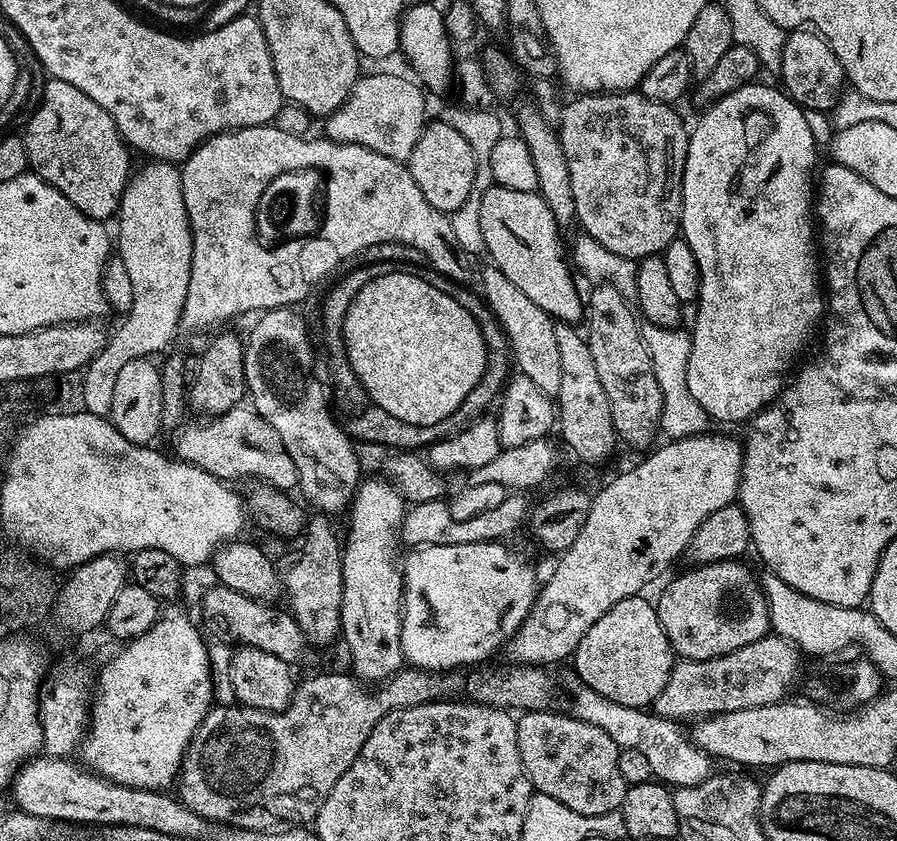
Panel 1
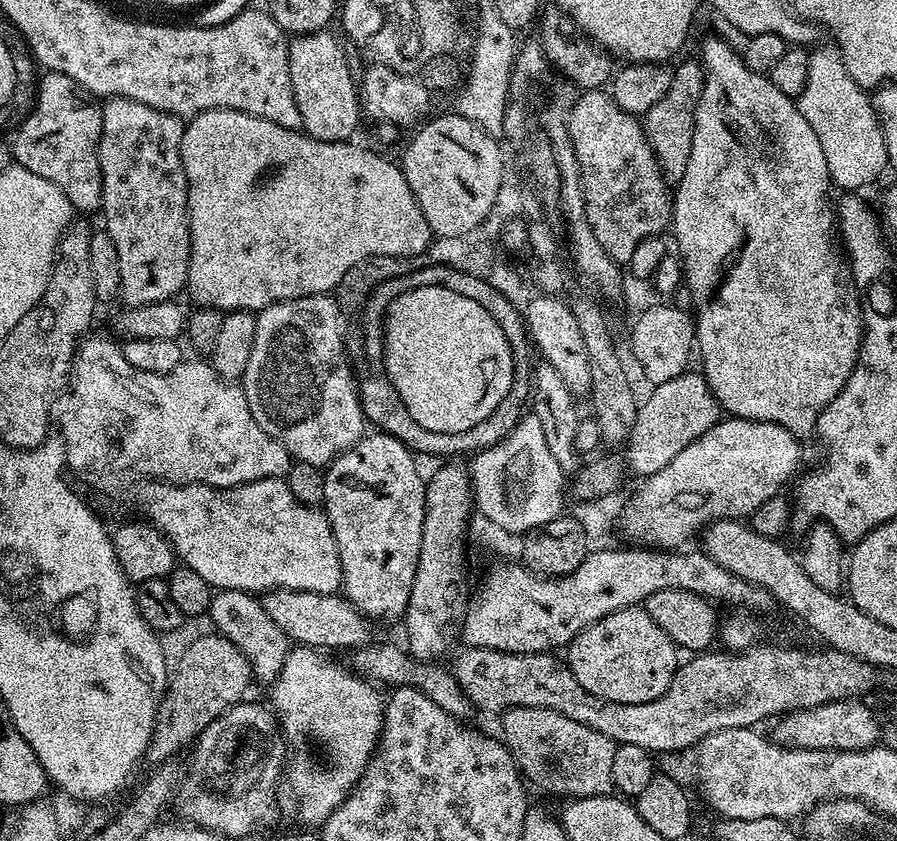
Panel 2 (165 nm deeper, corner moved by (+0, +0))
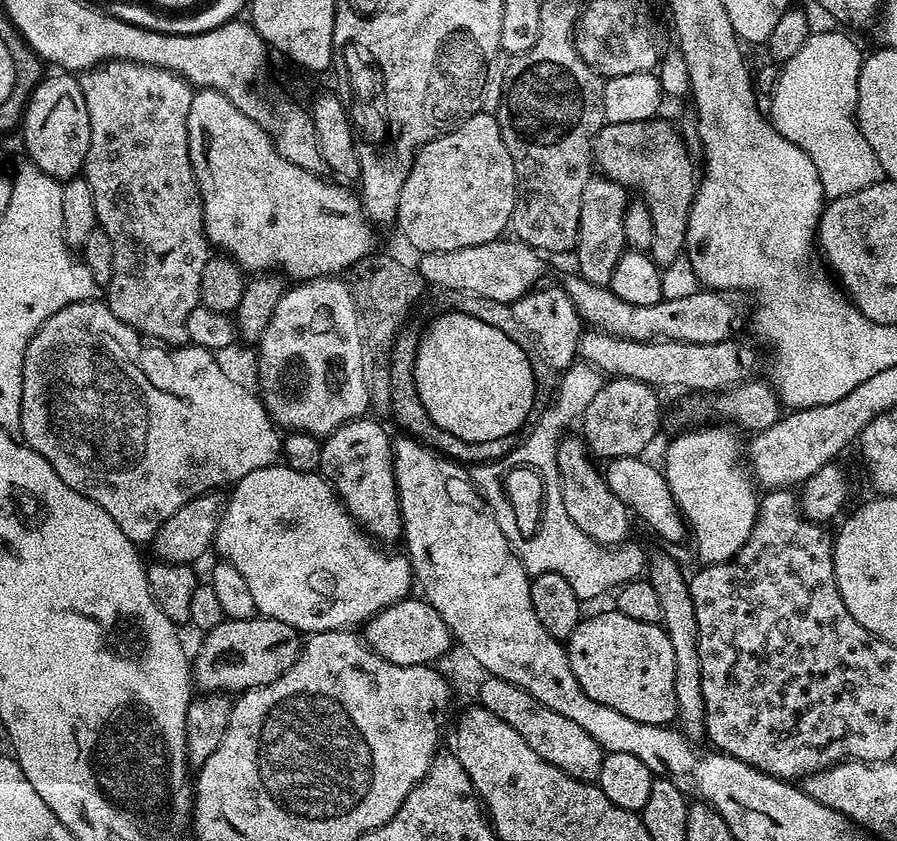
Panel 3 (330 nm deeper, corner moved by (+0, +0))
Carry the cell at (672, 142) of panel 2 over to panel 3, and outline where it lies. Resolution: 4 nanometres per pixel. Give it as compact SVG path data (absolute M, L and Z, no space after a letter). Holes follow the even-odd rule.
M660 119L605 123L592 141L592 158L599 175L621 184L625 190L636 191L646 201L650 218L654 218L656 235L650 255L654 263L665 266L684 252L690 206L698 183L698 168L692 165L693 153L684 144L677 125L672 120Z

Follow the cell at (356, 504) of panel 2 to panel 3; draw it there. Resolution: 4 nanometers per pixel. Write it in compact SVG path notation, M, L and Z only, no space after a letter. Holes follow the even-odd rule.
M361 418L359 420L348 420L338 430L323 437L320 449L319 471L323 473L329 484L331 484L340 501L343 502L345 510L351 514L352 519L377 542L384 540L401 539L404 531L404 523L400 517L400 499L396 489L396 467L392 461L393 437L376 420Z

